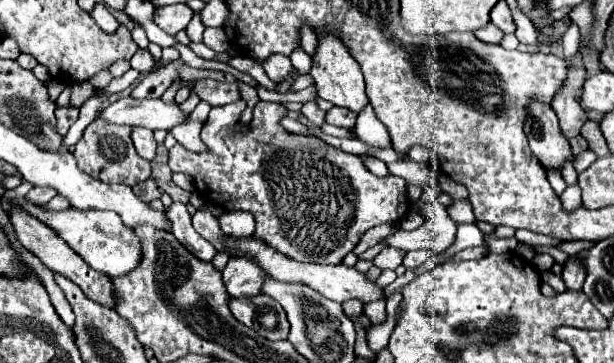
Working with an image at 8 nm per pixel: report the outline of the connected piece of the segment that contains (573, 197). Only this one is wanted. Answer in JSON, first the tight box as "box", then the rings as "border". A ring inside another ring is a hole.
{"box":[560,184,582,212],"border":[[[578,184],[566,188],[566,190],[562,192],[560,200],[562,200],[562,208],[564,208],[566,212],[572,212],[572,210],[580,208],[582,202],[580,202],[580,188],[578,188]]]}

